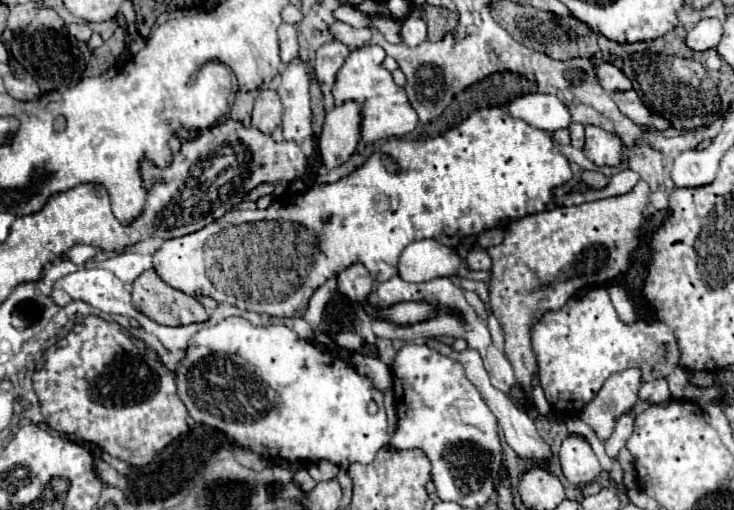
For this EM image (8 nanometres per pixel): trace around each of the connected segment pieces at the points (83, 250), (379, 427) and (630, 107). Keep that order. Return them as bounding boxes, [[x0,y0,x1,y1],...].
[[64,244,98,266],[176,316,390,470],[612,90,670,130]]

